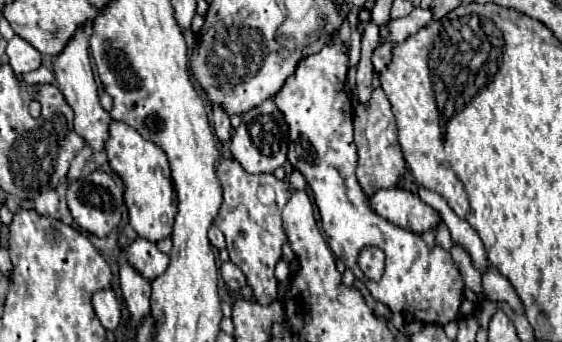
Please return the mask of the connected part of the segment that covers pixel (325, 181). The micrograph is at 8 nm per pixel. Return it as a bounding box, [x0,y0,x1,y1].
[274,34,478,324]

